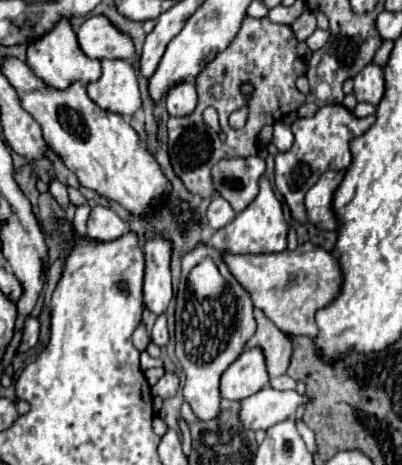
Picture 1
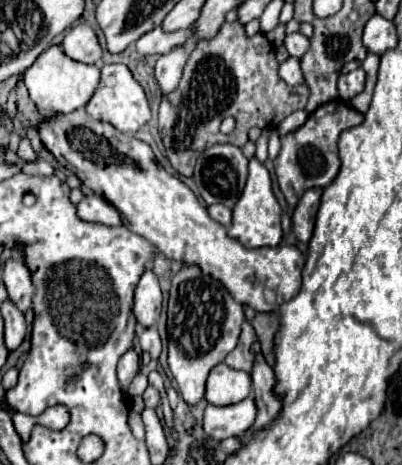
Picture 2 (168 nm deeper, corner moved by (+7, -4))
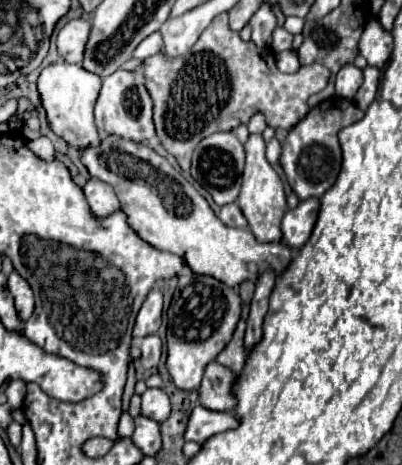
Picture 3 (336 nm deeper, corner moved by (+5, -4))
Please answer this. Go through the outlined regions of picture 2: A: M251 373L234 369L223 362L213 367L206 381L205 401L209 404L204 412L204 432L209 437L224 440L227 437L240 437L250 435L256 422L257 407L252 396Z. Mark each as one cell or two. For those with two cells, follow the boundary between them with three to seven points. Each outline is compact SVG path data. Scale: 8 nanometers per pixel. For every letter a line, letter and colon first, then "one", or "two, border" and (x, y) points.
A: two, border (251, 395), (232, 404), (209, 404)

